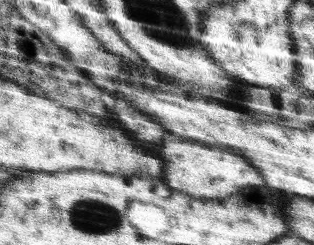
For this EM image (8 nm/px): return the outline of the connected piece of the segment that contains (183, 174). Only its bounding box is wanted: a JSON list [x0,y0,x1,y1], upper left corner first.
[161,138,265,199]

